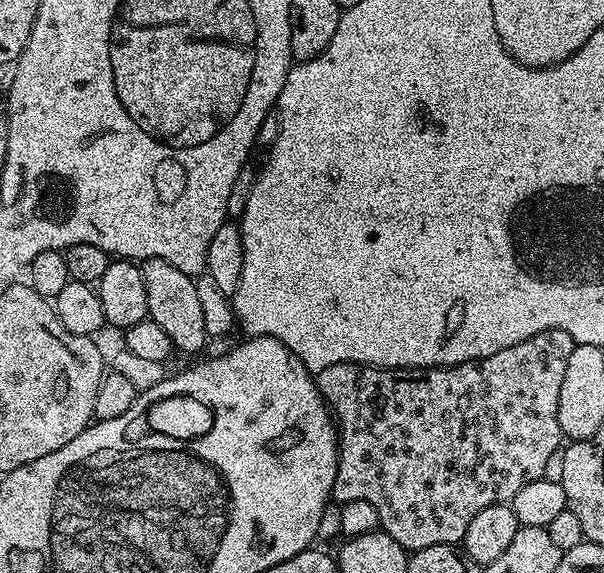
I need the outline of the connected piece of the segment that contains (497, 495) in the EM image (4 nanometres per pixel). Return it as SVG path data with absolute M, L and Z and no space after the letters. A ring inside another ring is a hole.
M548 329L539 331L539 335L531 335L531 339L523 339L523 343L515 343L515 347L506 347L504 351L495 351L495 355L487 355L483 359L468 361L462 365L441 365L438 369L380 369L374 365L360 365L348 361L323 367L323 371L315 375L317 390L329 406L337 427L337 470L332 500L344 503L351 499L367 499L367 503L371 503L371 507L379 511L379 523L383 532L391 535L391 539L395 539L395 543L399 543L407 551L436 545L460 546L467 535L467 523L471 523L471 519L479 515L483 507L512 502L519 487L542 480L551 455L555 455L562 448L563 434L557 418L559 387L563 387L567 359L571 359L574 344L567 331Z

